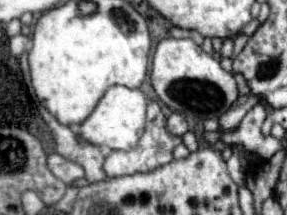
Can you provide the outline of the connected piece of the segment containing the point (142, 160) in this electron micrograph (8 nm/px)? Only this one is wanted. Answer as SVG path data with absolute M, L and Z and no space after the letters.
M150 101L148 123L140 143L130 151L112 151L104 161L104 171L108 177L152 171L172 161L172 149L178 143L182 143L182 139L168 133L166 117L162 115L160 105Z

